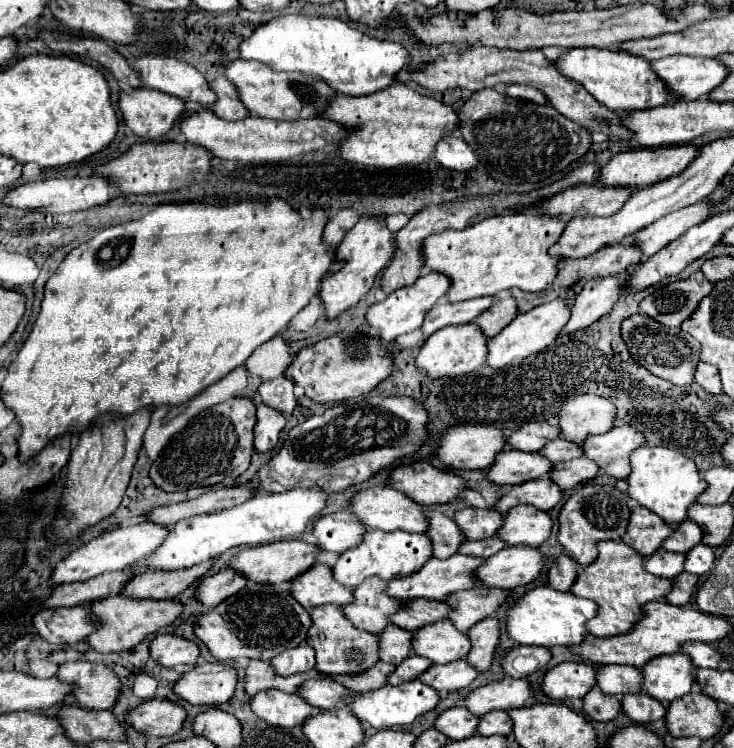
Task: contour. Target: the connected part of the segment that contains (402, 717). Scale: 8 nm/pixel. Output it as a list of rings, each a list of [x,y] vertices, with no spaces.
[[[412,680],[412,682],[406,682],[406,684],[400,684],[400,686],[384,686],[376,692],[368,692],[368,694],[360,694],[356,692],[354,696],[348,696],[344,700],[346,706],[352,708],[352,712],[362,720],[362,722],[368,722],[370,726],[378,728],[378,730],[384,730],[384,728],[394,728],[394,726],[408,726],[412,724],[416,718],[424,716],[426,712],[434,710],[436,704],[440,702],[440,696],[438,692],[428,686],[428,684],[422,684],[420,680]]]

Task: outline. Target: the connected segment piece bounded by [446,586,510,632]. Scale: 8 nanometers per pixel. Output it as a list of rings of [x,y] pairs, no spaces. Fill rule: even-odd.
[[[488,586],[456,592],[446,600],[454,608],[448,620],[452,620],[460,632],[468,632],[476,622],[488,616],[494,616],[496,610],[508,600],[508,596],[510,596],[510,590],[488,588]]]

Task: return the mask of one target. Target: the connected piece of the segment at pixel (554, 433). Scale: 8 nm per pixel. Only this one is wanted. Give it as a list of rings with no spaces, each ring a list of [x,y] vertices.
[[[528,422],[508,438],[508,444],[522,452],[538,452],[556,438],[560,438],[560,426],[550,426],[548,422]]]

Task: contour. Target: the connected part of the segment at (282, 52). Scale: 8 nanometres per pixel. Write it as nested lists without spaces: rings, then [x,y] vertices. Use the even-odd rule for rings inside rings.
[[[280,16],[264,26],[258,26],[254,34],[242,42],[240,56],[244,60],[266,62],[270,68],[282,72],[310,72],[322,76],[336,92],[348,96],[366,96],[384,90],[396,82],[396,74],[408,70],[410,52],[390,40],[372,38],[360,30],[350,28],[338,18],[318,16]]]

